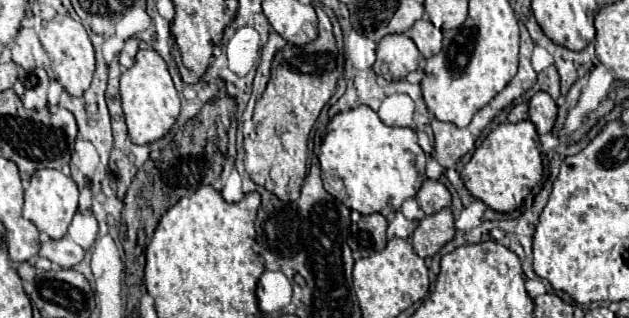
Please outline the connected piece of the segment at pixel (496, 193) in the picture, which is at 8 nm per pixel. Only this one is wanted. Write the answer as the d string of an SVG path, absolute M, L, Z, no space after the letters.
M532 121L520 123L502 123L482 145L474 151L468 165L462 169L462 181L466 189L480 201L484 201L490 209L500 213L510 213L522 205L522 201L530 195L530 191L542 179L542 157L540 157L540 141Z

